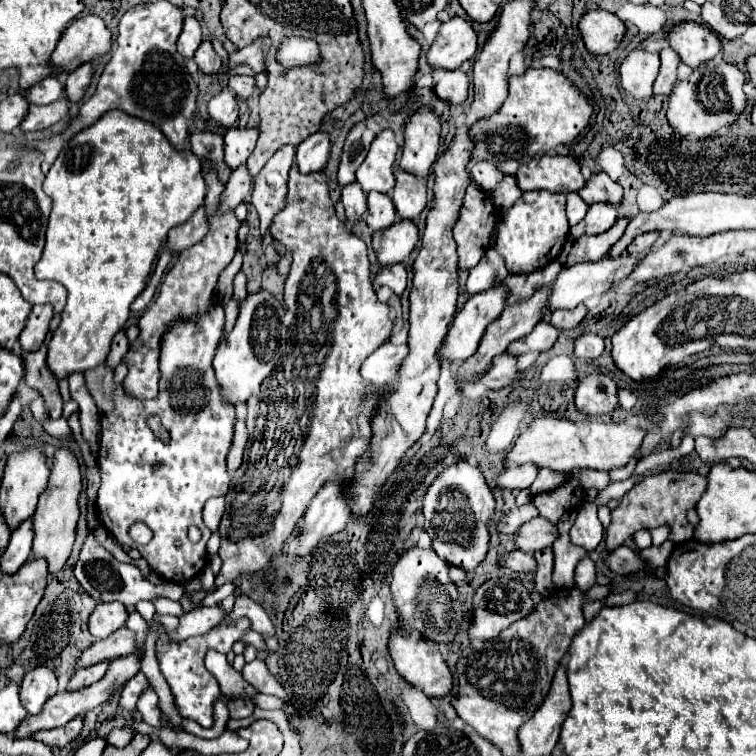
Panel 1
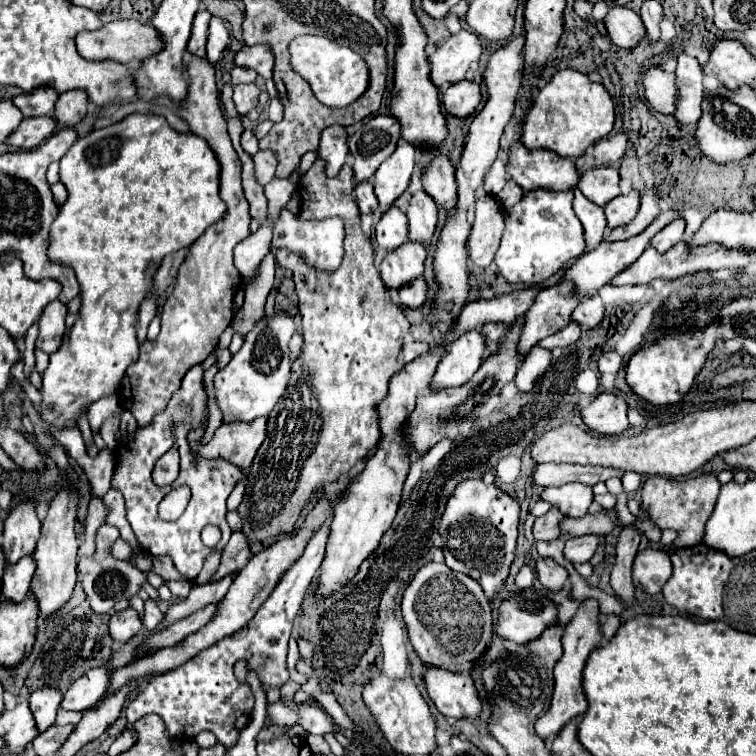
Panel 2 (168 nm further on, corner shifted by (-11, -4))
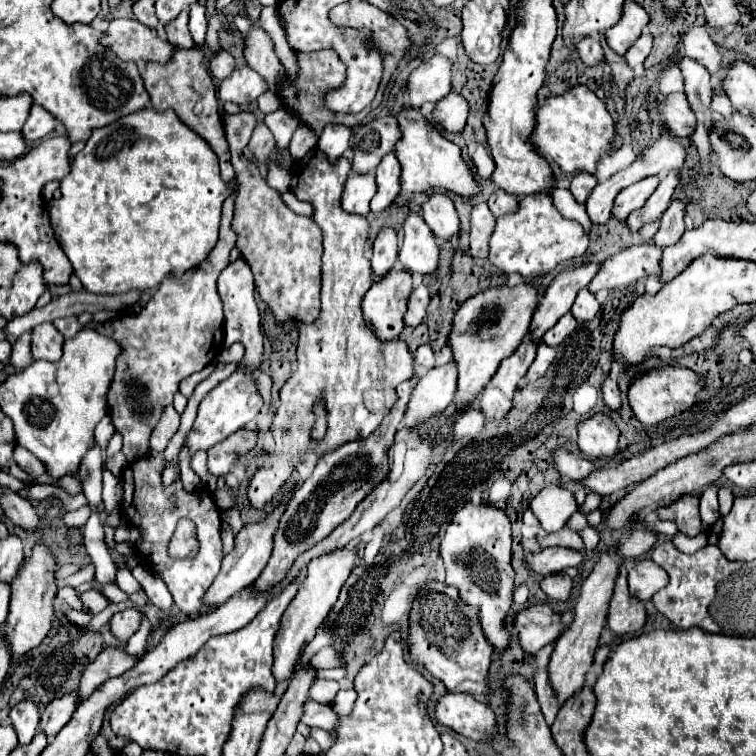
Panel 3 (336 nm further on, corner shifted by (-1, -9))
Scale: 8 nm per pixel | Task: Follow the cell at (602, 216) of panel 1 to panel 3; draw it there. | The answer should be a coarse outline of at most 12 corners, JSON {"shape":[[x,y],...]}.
{"shape":[[659,175],[625,187],[613,207],[617,219],[641,209],[657,189]]}

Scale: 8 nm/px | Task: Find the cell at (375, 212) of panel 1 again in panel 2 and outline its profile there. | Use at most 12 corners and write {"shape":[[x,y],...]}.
{"shape":[[391,206],[375,228],[385,250],[407,240],[407,216]]}

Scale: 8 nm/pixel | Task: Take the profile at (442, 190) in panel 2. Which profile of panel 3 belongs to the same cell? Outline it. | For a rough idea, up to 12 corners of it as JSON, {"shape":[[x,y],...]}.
{"shape":[[431,193],[423,219],[439,241],[459,235],[453,201]]}

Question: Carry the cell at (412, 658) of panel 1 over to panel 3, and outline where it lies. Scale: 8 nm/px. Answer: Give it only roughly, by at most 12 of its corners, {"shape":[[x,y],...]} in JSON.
{"shape":[[447,693],[441,725],[485,743],[499,731],[495,713],[473,695]]}

